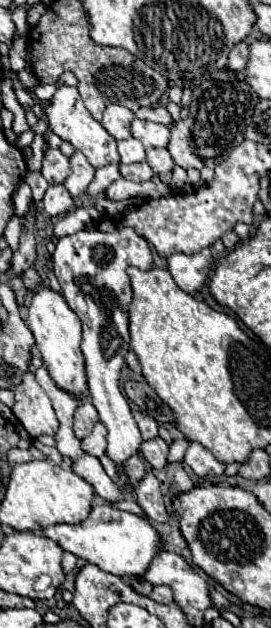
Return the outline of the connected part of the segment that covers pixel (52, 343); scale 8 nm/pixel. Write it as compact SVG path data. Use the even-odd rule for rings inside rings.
M39 285L33 293L31 305L27 307L27 327L31 329L33 337L35 337L35 345L43 357L43 363L49 371L49 375L53 377L53 381L79 397L87 395L87 383L85 383L85 359L81 355L81 321L77 319L77 315L69 309L69 305L65 303L63 295L53 291L47 285Z

